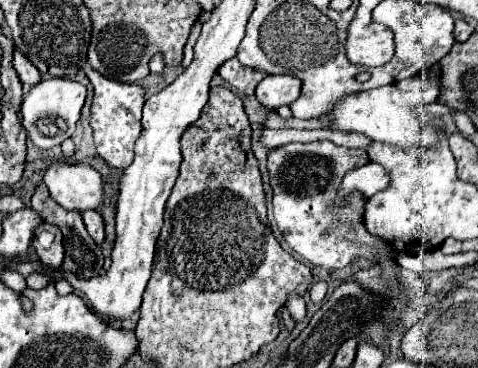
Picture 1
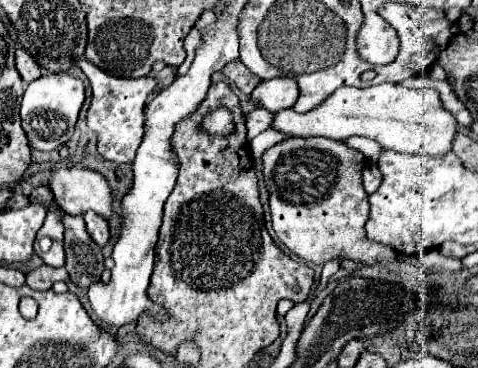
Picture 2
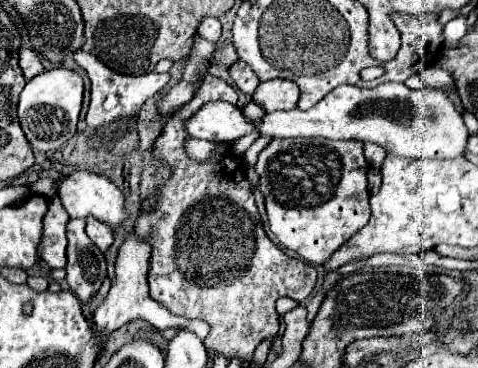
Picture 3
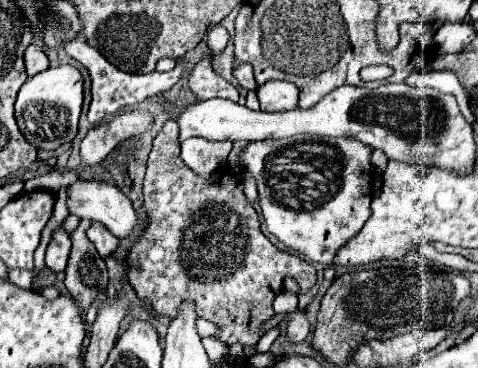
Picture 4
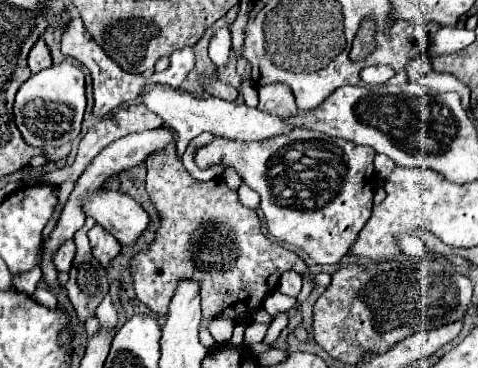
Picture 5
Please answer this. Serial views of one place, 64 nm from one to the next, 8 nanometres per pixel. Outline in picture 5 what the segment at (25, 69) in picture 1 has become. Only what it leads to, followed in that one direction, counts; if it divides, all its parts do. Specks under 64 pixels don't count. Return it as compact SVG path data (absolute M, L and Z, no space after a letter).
M40 38L34 44L34 48L30 50L30 54L28 54L28 68L32 72L40 72L40 70L44 70L48 66L52 66L52 56L50 56L50 50L48 50L46 42Z

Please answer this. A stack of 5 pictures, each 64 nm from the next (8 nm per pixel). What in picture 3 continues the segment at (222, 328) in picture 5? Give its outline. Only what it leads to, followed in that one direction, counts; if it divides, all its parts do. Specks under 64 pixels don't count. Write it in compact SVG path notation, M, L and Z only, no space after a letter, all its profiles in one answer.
M130 234L124 240L124 244L120 246L118 258L116 258L116 278L114 278L114 284L112 284L106 300L94 312L94 326L98 328L98 334L100 334L102 342L106 340L106 336L110 336L114 330L118 330L122 324L126 324L126 322L130 322L134 318L148 320L158 330L168 330L168 328L176 327L187 328L192 330L201 340L205 339L210 332L210 326L206 322L198 319L190 320L182 316L172 316L166 308L162 308L158 302L154 302L148 296L148 286L146 286L148 256L150 256L150 246L140 242L134 234Z

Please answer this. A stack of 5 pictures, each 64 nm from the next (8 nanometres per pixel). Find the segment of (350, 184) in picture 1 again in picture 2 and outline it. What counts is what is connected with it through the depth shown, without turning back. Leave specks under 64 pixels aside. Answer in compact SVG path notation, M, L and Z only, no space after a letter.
M368 164L362 170L362 180L364 180L364 190L368 194L374 194L380 188L380 182L382 182L382 174L380 174L378 166L376 164Z

